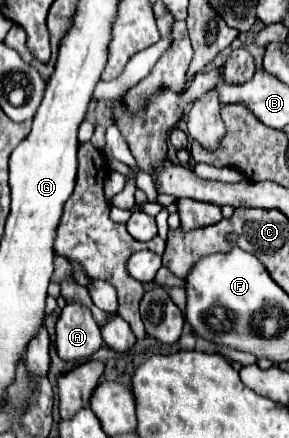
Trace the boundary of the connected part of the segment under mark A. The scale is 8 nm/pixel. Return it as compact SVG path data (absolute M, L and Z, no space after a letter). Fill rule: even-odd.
M68 303L56 323L56 351L60 359L84 363L102 347L102 337L88 307Z

